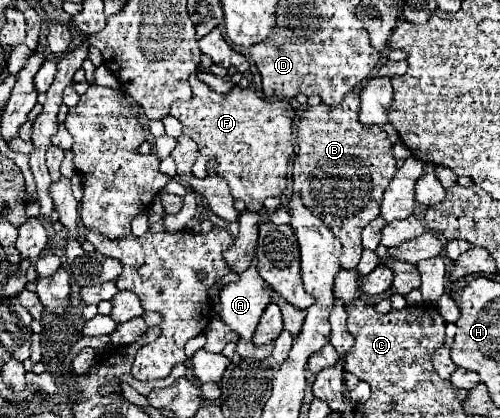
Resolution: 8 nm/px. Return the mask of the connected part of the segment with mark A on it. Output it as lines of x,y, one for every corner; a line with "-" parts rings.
256,257
240,275
238,283
230,283
220,291
220,319
238,333
240,339
252,341
256,325
270,303
270,287
256,271

